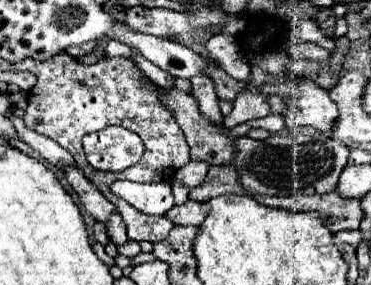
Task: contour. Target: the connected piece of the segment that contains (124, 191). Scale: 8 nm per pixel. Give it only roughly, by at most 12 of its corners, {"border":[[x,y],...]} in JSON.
{"border":[[117,180],[111,192],[145,214],[173,206],[169,182]]}

